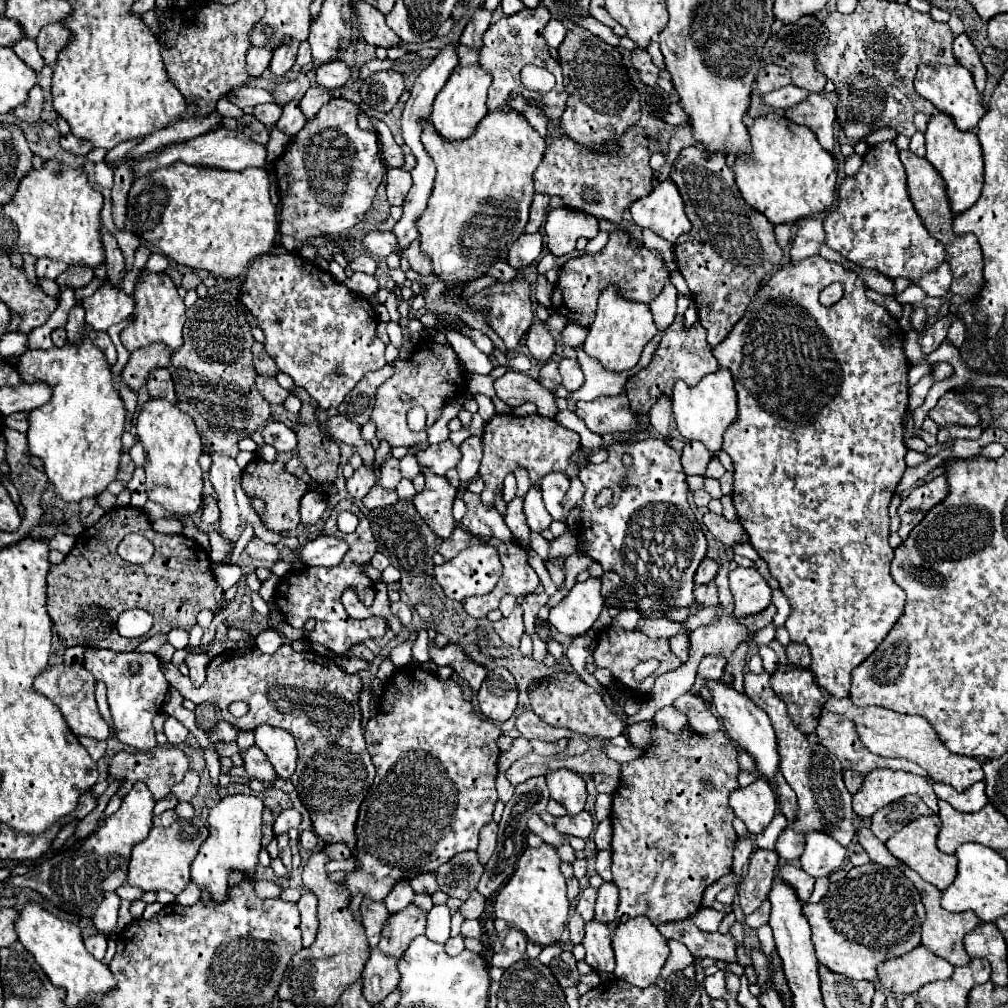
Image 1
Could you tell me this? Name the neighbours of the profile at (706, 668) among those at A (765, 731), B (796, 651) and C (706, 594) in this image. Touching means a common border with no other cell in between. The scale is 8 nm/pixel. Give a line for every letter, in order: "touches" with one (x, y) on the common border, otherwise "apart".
A: touches (710, 678)
B: apart
C: apart

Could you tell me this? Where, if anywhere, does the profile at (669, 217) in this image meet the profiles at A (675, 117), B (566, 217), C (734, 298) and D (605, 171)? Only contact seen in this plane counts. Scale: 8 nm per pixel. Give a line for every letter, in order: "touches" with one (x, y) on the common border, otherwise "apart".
A: apart
B: apart
C: touches (683, 207)
D: touches (642, 197)

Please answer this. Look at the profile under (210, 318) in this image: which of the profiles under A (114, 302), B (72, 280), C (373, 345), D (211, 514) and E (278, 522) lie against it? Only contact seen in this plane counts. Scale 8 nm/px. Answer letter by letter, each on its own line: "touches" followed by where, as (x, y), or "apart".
A: apart
B: apart
C: touches (241, 304)
D: touches (218, 509)
E: touches (242, 485)

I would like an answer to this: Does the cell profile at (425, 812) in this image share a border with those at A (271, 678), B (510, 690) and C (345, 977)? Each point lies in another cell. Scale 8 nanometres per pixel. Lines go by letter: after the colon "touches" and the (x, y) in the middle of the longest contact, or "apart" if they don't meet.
A: touches (368, 789)
B: touches (485, 717)
C: touches (347, 887)

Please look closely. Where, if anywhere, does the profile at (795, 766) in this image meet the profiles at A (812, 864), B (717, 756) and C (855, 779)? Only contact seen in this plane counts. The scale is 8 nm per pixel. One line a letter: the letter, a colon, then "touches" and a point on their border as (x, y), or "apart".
A: touches (829, 835)
B: apart
C: touches (845, 784)

